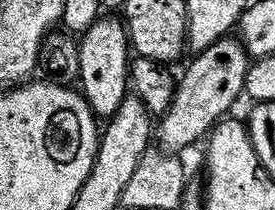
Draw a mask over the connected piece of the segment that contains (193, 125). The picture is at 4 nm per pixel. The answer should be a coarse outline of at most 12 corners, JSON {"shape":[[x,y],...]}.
{"shape":[[237,37],[215,41],[176,80],[155,127],[184,152],[242,98],[251,62]]}

